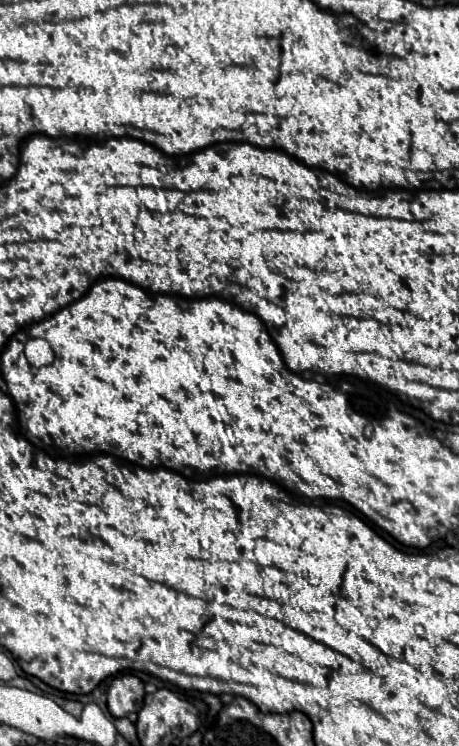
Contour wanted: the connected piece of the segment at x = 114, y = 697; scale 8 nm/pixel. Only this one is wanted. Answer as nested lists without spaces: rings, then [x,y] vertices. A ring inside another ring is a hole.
[[[135,675],[115,677],[107,691],[107,707],[113,717],[127,717],[129,713],[137,713],[143,703],[143,681]]]

